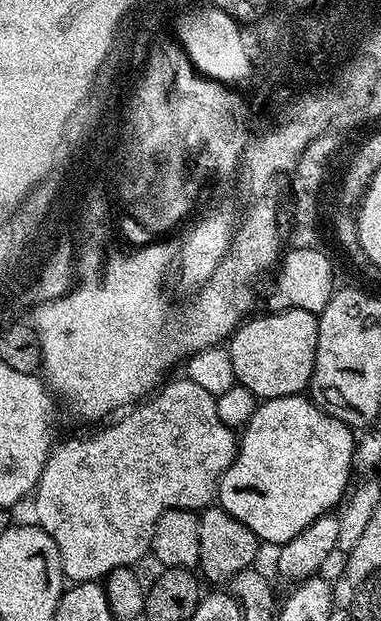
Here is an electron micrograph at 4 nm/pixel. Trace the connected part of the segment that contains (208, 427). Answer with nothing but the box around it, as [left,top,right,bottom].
[32,379,239,583]

